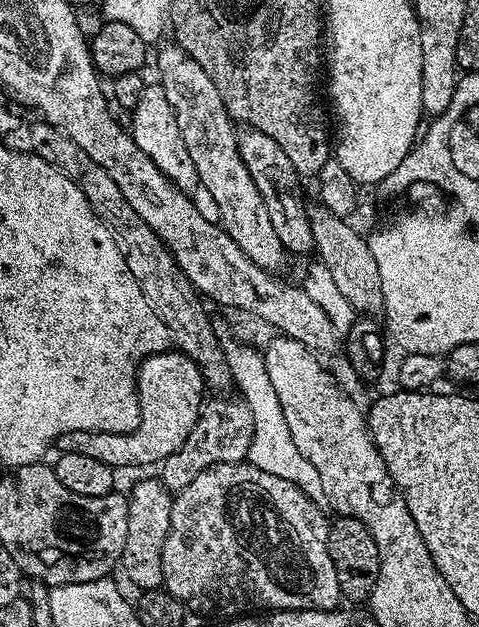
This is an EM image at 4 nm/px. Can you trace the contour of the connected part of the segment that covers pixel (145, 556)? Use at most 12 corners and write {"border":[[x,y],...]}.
{"border":[[159,477],[127,495],[119,569],[137,591],[163,587],[173,495]]}

